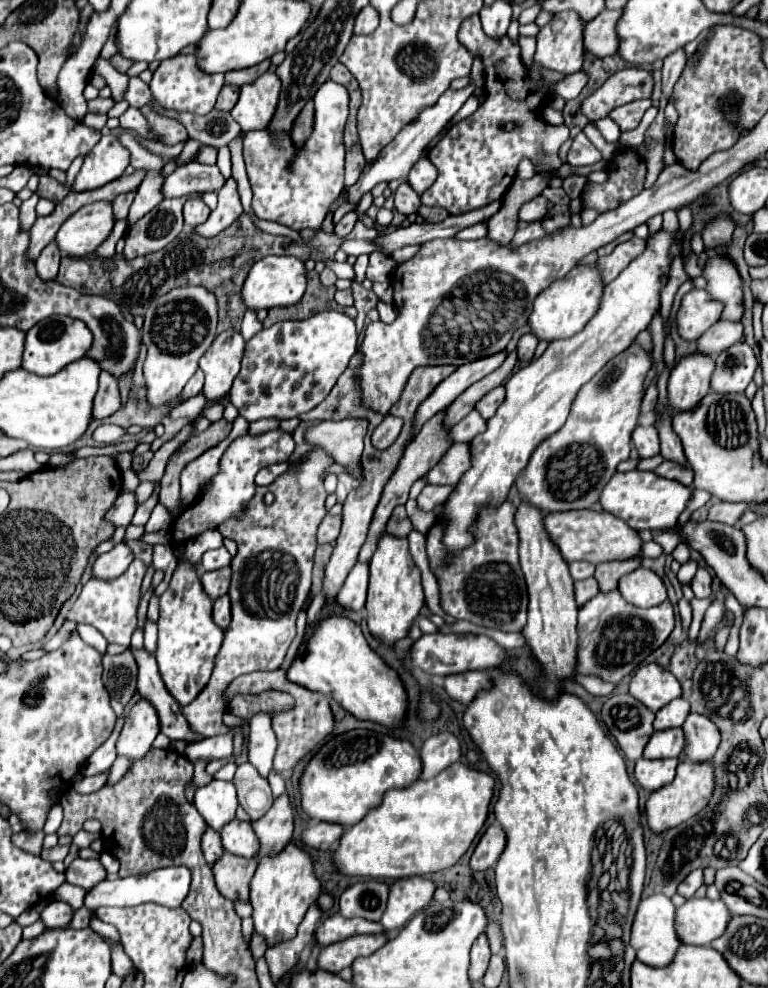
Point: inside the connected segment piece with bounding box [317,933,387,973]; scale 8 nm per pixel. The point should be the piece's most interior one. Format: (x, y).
(339, 955)

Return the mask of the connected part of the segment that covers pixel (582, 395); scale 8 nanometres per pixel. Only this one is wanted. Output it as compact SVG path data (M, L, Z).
M633 343L583 385L565 425L535 449L529 465L517 477L523 501L539 507L543 513L589 509L599 501L605 481L611 479L621 461L629 459L631 433L641 415L643 383L649 369L651 355L639 343Z

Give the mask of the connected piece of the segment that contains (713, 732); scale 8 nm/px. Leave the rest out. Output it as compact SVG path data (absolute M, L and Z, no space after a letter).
M689 713L689 717L685 719L685 725L683 725L683 731L685 731L685 739L687 739L687 745L685 745L687 759L711 761L719 747L719 741L721 741L717 725L705 715Z

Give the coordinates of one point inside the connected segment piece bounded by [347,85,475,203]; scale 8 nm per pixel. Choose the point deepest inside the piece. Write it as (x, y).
(401, 154)

